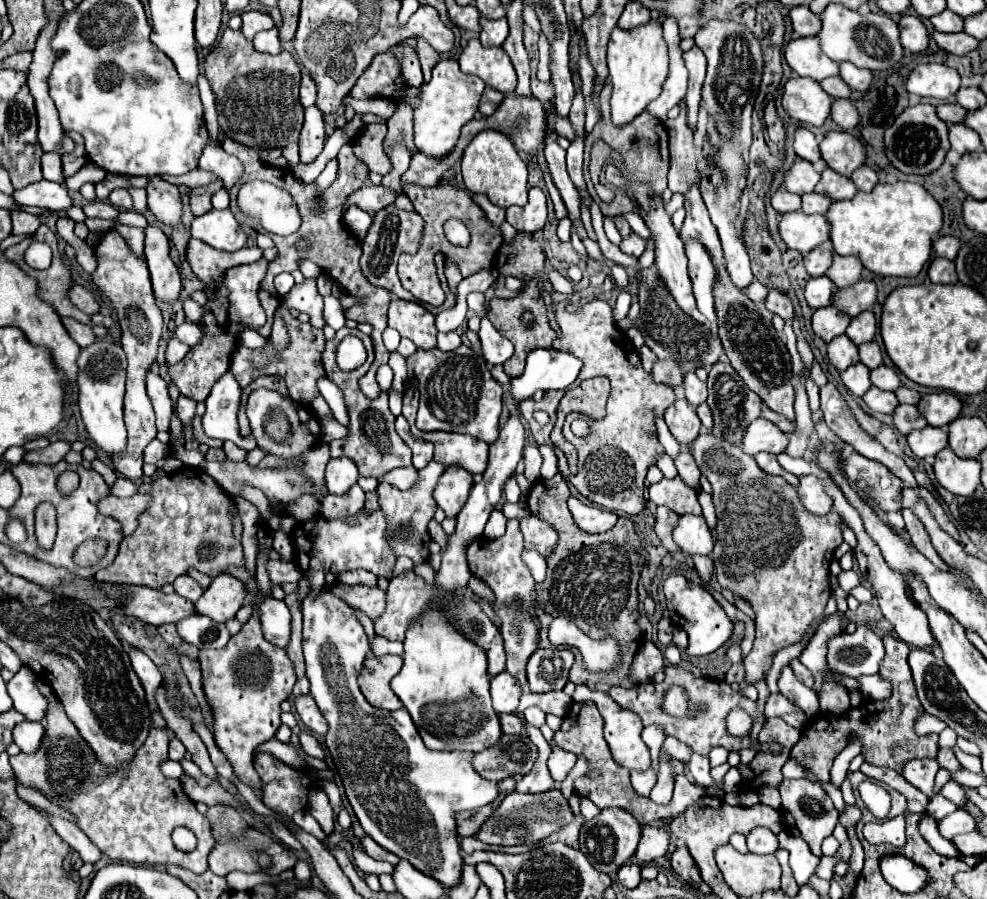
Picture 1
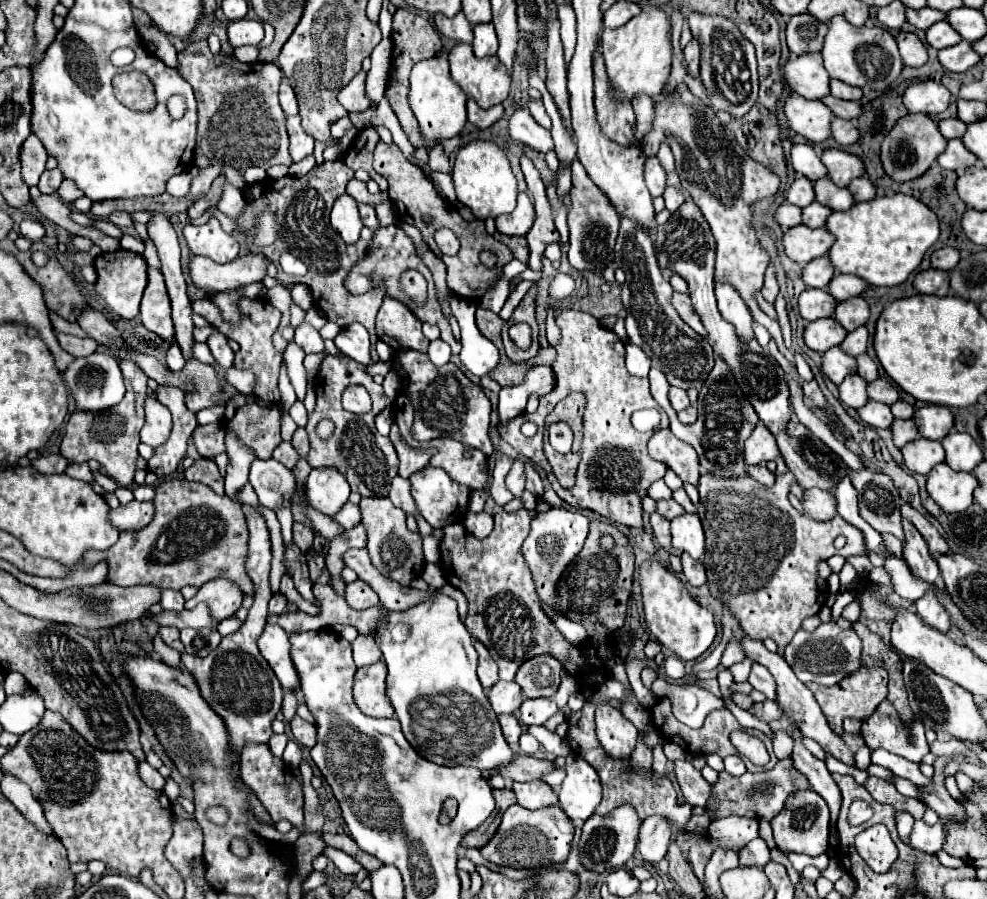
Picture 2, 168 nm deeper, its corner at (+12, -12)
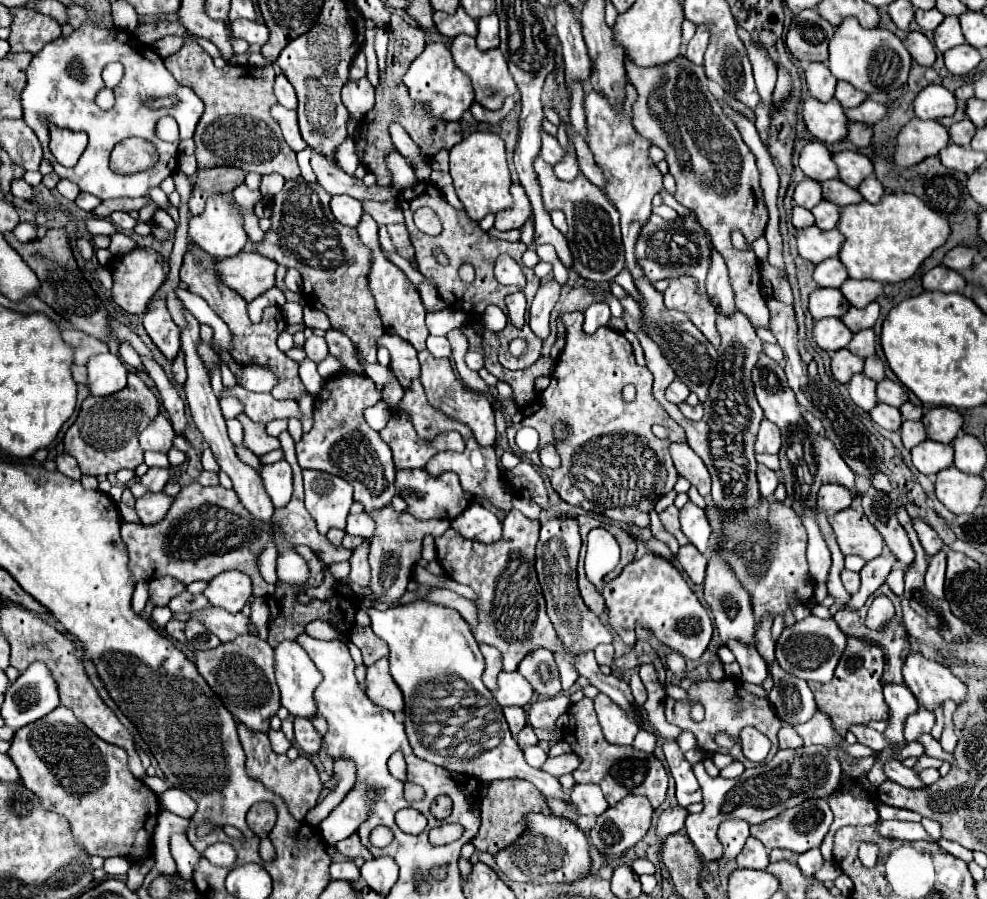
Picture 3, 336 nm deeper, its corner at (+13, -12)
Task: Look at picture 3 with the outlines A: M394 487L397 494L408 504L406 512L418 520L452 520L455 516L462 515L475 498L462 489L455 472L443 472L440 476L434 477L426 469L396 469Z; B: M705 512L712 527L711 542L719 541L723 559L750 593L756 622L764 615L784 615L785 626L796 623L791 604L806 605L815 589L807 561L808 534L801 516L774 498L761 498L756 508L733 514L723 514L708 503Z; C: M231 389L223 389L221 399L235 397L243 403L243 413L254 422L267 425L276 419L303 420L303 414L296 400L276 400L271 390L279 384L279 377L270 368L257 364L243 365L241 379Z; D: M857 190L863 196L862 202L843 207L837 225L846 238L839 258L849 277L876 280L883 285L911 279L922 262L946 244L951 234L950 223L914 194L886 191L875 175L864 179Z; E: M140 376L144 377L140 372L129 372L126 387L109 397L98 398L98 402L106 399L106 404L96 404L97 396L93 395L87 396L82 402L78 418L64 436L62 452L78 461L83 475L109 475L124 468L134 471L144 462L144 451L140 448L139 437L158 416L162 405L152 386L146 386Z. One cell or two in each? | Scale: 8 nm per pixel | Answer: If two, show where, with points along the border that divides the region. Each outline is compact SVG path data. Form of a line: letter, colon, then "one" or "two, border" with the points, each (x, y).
A: one
B: one
C: two, border (238, 385), (247, 390), (270, 393)
D: two, border (887, 191), (876, 202), (871, 203), (866, 199), (863, 200)
E: one

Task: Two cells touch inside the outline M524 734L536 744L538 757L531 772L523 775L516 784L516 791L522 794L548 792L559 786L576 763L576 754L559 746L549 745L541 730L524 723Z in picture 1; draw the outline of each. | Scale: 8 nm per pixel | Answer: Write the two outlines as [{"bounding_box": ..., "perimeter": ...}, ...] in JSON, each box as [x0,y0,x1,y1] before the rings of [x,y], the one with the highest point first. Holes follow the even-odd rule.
[{"bounding_box":[516,723,557,794],"perimeter":[[[524,723],[524,734],[529,737],[531,742],[536,744],[538,757],[531,772],[523,775],[522,780],[517,782],[516,791],[522,794],[548,792],[557,786],[548,769],[548,758],[549,755],[551,755],[552,747],[543,737],[541,730],[535,728],[535,726],[530,726],[530,724]]]},{"bounding_box":[548,746,576,786],"perimeter":[[[553,746],[548,758],[548,769],[557,786],[566,779],[565,777],[576,763],[575,760],[576,754],[567,752],[559,746]]]}]

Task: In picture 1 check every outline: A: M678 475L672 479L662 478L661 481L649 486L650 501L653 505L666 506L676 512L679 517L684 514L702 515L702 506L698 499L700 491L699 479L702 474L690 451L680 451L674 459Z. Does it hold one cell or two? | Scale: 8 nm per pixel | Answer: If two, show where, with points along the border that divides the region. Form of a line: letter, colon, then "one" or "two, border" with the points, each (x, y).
A: two, border (678, 474), (690, 487), (698, 490)

